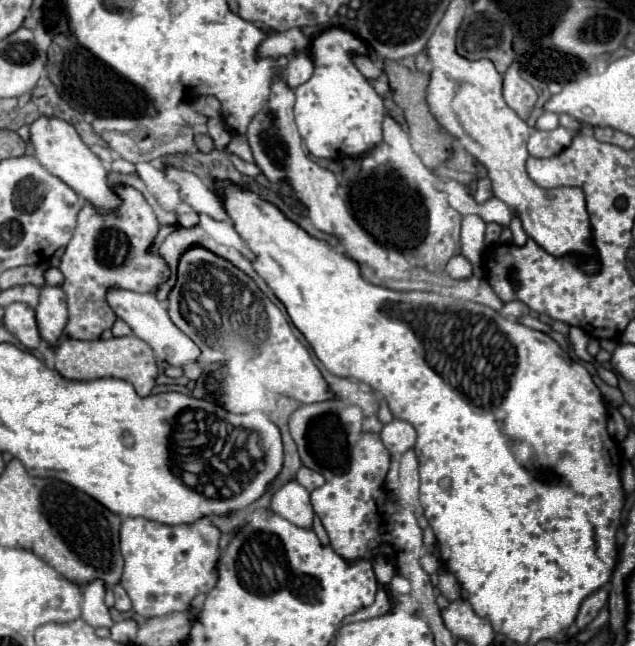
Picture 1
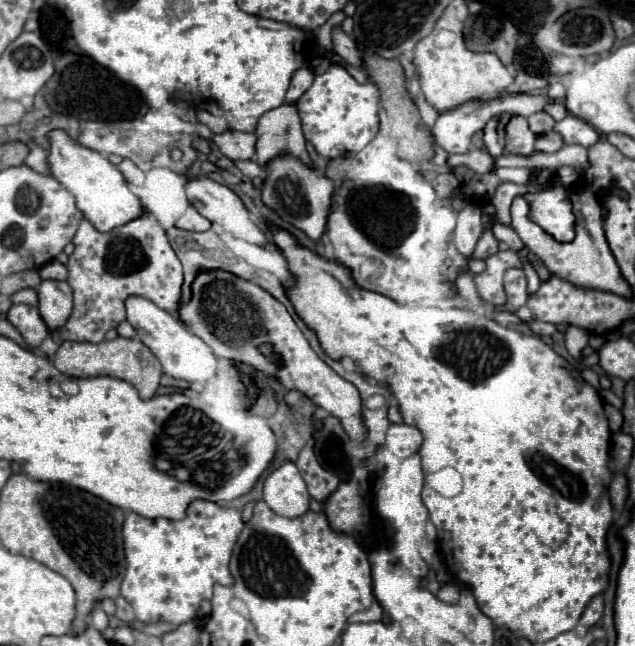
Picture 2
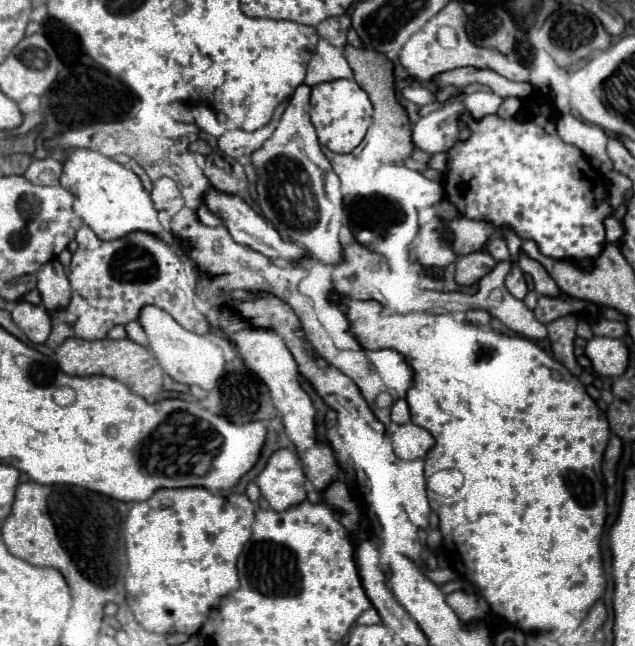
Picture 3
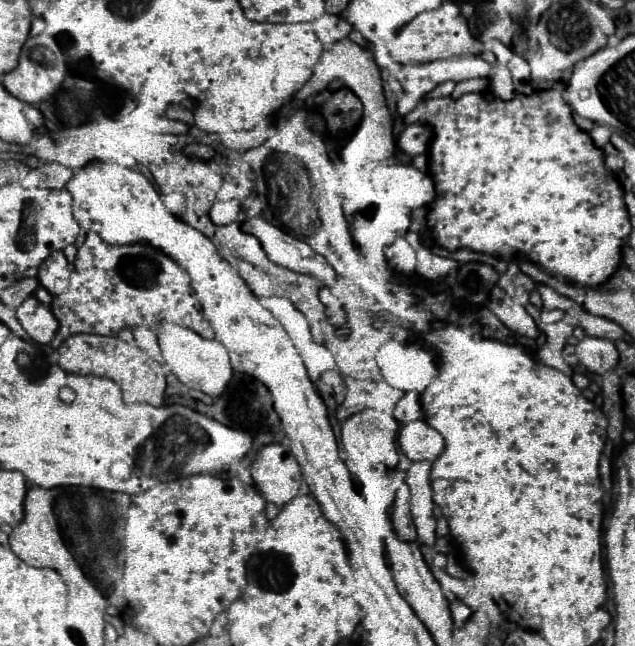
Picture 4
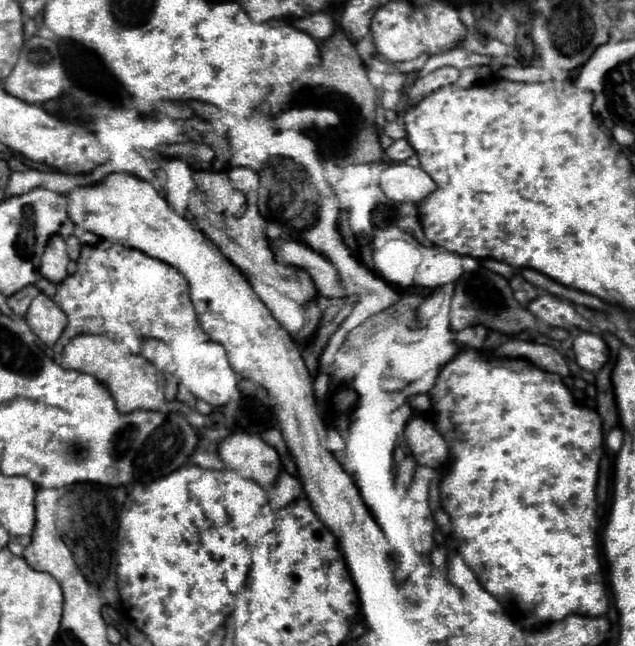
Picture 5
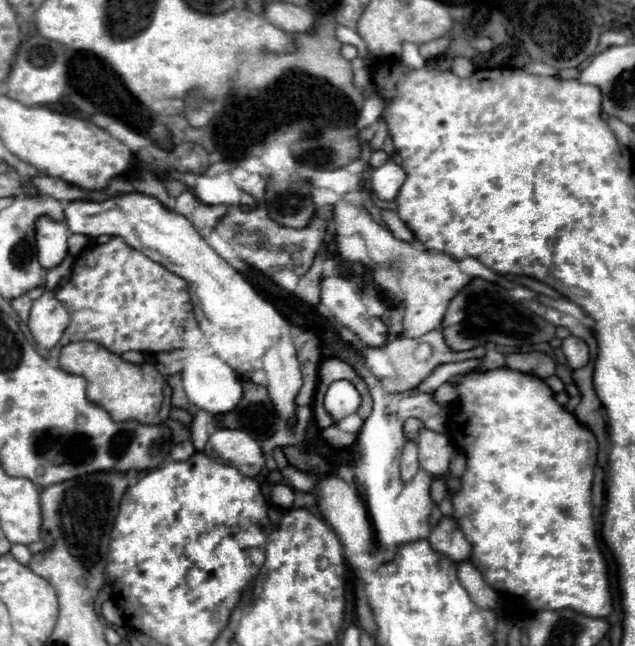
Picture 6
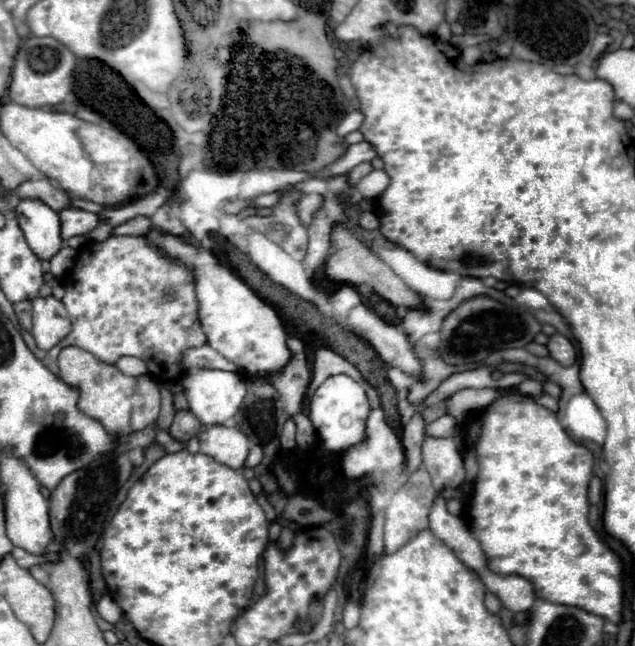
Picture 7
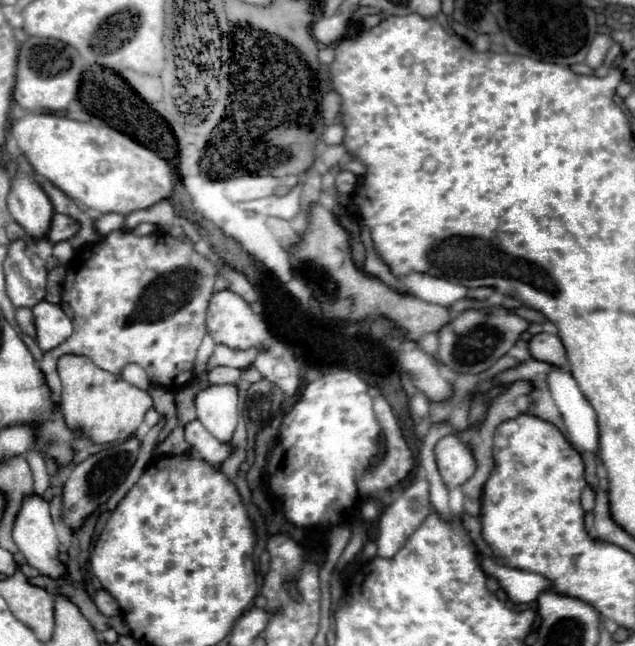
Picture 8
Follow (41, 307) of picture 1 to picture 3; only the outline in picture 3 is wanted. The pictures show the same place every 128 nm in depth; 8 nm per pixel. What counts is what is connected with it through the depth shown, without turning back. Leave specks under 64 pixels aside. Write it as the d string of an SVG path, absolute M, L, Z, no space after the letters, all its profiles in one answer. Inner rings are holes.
M50 260L36 274L38 292L42 296L42 306L48 312L64 310L70 304L70 282L58 260Z

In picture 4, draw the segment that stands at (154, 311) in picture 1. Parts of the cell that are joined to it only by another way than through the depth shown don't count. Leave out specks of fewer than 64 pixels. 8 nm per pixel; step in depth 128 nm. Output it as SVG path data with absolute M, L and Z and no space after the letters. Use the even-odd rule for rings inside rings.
M160 322L156 340L158 340L160 354L162 354L162 360L156 360L156 362L160 364L164 362L180 382L184 382L190 388L198 388L206 394L212 394L212 396L218 396L224 390L232 374L232 364L230 364L228 350L216 338L202 338L186 326Z

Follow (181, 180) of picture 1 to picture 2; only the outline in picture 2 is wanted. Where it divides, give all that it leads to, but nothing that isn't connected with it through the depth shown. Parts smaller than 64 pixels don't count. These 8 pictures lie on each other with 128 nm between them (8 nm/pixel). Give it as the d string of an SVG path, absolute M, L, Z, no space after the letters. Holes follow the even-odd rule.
M192 178L186 182L186 196L190 200L190 204L204 216L208 218L210 222L216 222L220 224L226 232L234 234L236 238L242 238L246 242L252 242L252 244L266 244L268 242L268 236L262 228L258 228L250 218L248 218L248 210L246 206L242 204L242 200L228 188L228 186L222 186L210 178Z

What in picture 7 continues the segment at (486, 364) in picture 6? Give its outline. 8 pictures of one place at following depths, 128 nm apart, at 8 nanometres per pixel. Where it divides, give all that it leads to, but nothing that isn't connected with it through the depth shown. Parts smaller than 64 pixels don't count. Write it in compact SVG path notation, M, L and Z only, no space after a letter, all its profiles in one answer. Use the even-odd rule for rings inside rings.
M480 366L480 368L474 368L474 370L452 374L434 392L430 392L424 398L421 406L423 409L432 408L438 402L446 400L448 394L454 394L454 392L464 390L464 388L496 388L492 372L494 372L494 366Z

